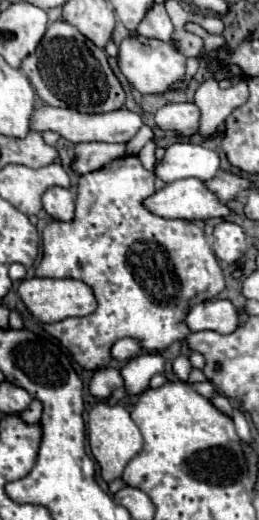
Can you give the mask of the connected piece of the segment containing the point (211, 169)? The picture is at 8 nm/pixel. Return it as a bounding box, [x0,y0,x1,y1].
[154,142,220,182]

